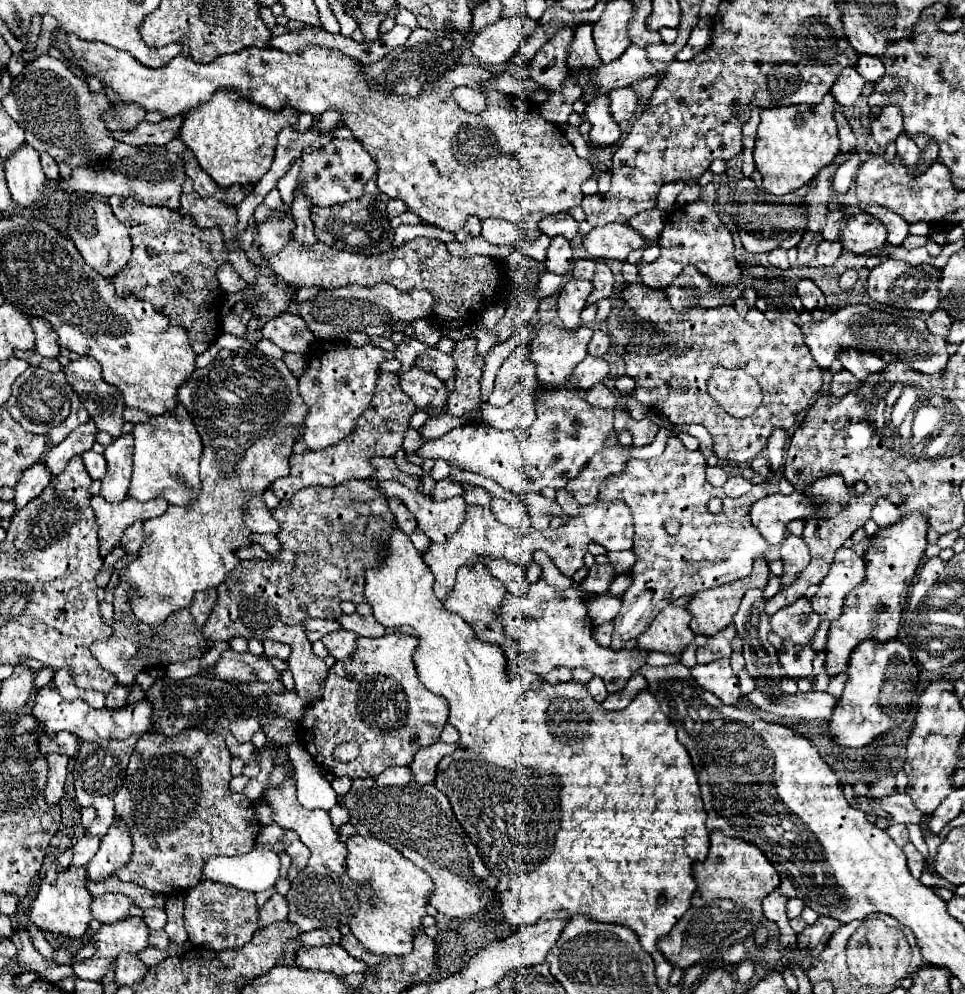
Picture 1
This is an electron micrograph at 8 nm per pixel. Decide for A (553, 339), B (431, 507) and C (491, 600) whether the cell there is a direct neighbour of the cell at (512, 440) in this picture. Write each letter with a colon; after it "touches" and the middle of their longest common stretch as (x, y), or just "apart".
A: touches (553, 385)
B: apart
C: apart

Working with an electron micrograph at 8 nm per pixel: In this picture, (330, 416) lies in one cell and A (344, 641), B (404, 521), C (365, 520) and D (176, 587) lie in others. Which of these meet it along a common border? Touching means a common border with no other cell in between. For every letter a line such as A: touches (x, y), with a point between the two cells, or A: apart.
A: apart
B: apart
C: apart
D: touches (305, 403)

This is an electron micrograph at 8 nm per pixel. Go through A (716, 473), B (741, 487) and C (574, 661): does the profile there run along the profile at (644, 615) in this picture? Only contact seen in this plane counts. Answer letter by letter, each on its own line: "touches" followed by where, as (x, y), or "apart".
A: touches (708, 481)
B: touches (734, 497)
C: touches (618, 649)

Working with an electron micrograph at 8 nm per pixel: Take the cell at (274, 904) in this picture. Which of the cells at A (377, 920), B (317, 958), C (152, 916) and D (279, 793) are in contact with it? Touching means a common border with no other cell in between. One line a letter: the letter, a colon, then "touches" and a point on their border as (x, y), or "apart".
A: apart
B: apart
C: apart
D: touches (287, 907)

